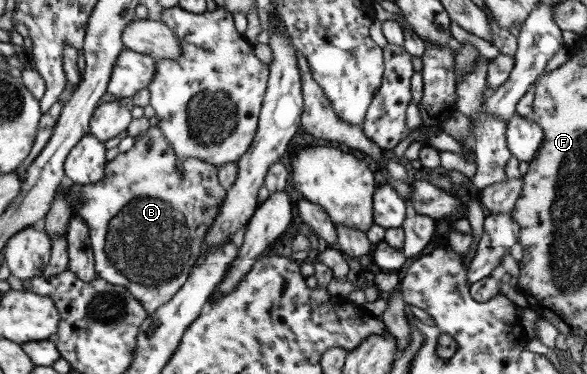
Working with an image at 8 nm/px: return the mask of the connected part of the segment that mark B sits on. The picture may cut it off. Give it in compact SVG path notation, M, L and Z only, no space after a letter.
M151 126L143 137L123 154L117 154L106 162L103 179L99 183L65 187L70 196L71 216L79 216L88 230L88 242L92 248L97 278L107 284L121 286L136 298L146 313L153 313L179 291L190 269L203 252L203 239L215 216L221 212L225 190L216 178L216 168L201 160L181 162L183 173L177 173L177 156L161 134L159 127Z

